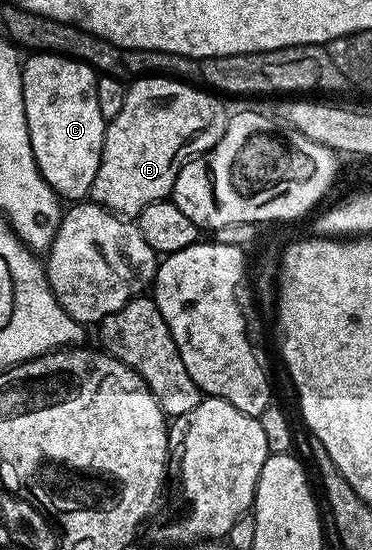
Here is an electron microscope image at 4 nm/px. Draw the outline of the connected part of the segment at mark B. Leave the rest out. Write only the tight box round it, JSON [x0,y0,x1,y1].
[89,75,230,219]

